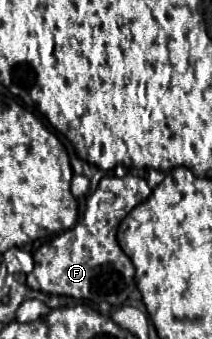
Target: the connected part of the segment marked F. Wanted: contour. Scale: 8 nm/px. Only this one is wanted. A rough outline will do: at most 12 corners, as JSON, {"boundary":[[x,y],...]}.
{"boundary":[[103,177],[83,225],[33,255],[27,285],[123,305],[135,267],[115,235],[147,181]]}

